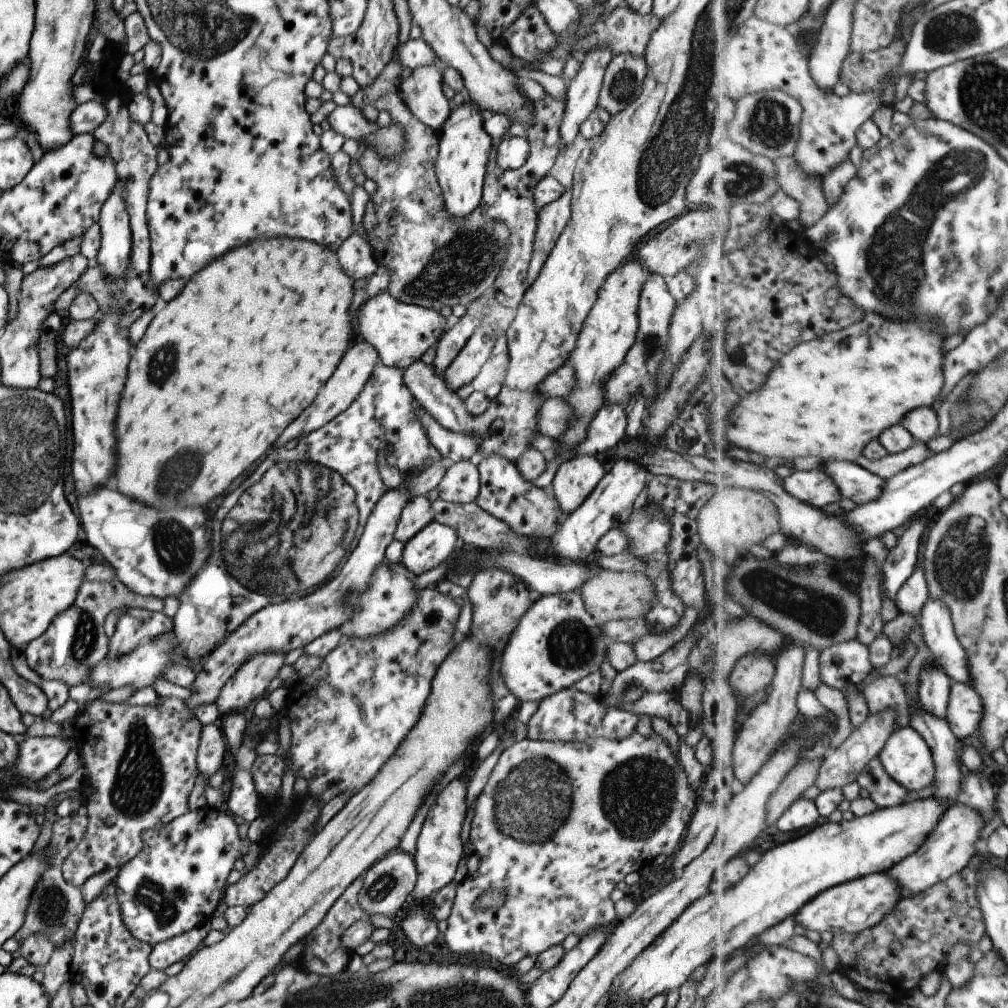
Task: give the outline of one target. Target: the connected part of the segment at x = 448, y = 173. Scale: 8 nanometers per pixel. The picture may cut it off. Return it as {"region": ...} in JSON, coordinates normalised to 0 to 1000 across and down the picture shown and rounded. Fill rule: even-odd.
{"region":[[[462,99],[457,105],[447,109],[446,115],[434,132],[436,148],[431,163],[433,177],[440,194],[442,210],[454,218],[464,216],[477,200],[482,166],[488,149],[488,137],[480,127],[483,116],[484,113],[478,108],[469,106],[466,100]]]}

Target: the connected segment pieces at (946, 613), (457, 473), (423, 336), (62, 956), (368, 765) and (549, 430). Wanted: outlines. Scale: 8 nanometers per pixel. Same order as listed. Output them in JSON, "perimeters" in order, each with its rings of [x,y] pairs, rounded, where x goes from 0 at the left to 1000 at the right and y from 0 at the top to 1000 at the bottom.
{"perimeters":[[[[924,593],[914,611],[920,641],[928,655],[944,672],[945,677],[964,679],[964,661],[960,645],[950,635],[942,601],[935,593]]],[[[459,457],[444,460],[443,468],[434,485],[436,494],[441,498],[451,500],[471,498],[476,485],[472,459]]],[[[377,289],[354,308],[351,327],[353,336],[371,344],[382,363],[403,366],[436,339],[447,320],[448,316],[438,313],[435,309],[396,300],[384,289]]],[[[73,934],[60,938],[53,942],[50,952],[46,955],[44,960],[44,971],[42,972],[42,980],[46,982],[46,988],[52,990],[57,982],[68,972],[67,962],[69,954],[71,954],[71,945],[73,940]]],[[[432,580],[426,581],[420,585],[416,585],[416,599],[411,606],[399,617],[396,618],[387,628],[372,632],[369,634],[340,634],[336,641],[329,645],[320,657],[313,663],[312,668],[306,669],[304,672],[298,672],[289,681],[284,681],[285,690],[283,697],[277,705],[288,714],[288,744],[285,749],[281,746],[278,749],[281,751],[283,765],[291,764],[294,771],[299,771],[306,776],[306,787],[314,795],[317,801],[321,801],[329,793],[341,786],[348,786],[349,789],[357,787],[375,768],[375,764],[391,750],[393,742],[401,736],[401,732],[407,728],[407,724],[413,720],[413,716],[419,710],[419,704],[423,700],[423,694],[427,690],[427,683],[429,683],[429,673],[433,669],[433,663],[442,655],[442,651],[450,645],[452,637],[450,637],[450,627],[452,627],[452,617],[456,611],[456,599],[454,595],[449,595],[446,591],[437,589]]],[[[558,394],[543,396],[535,403],[532,413],[536,432],[552,435],[563,426],[563,416],[566,406]]]]}

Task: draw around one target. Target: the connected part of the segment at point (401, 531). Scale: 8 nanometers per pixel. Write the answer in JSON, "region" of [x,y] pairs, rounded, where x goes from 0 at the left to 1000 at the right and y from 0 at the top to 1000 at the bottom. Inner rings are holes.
{"region":[[[422,492],[407,493],[399,506],[391,535],[399,539],[417,529],[425,520],[432,517],[428,500]]]}

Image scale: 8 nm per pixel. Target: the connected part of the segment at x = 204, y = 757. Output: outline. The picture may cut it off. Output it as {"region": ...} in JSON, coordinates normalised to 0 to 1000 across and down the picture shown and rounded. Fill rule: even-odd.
{"region":[[[217,717],[201,720],[195,745],[195,767],[204,775],[212,771],[222,760],[225,750],[221,726]]]}

